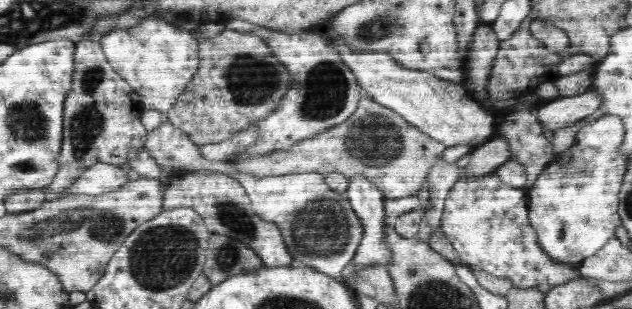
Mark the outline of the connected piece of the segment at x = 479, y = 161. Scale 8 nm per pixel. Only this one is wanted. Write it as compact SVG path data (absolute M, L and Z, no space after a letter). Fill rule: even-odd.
M499 137L491 138L470 153L470 162L462 169L463 175L466 178L478 178L495 174L496 169L508 161L510 155L507 141Z

